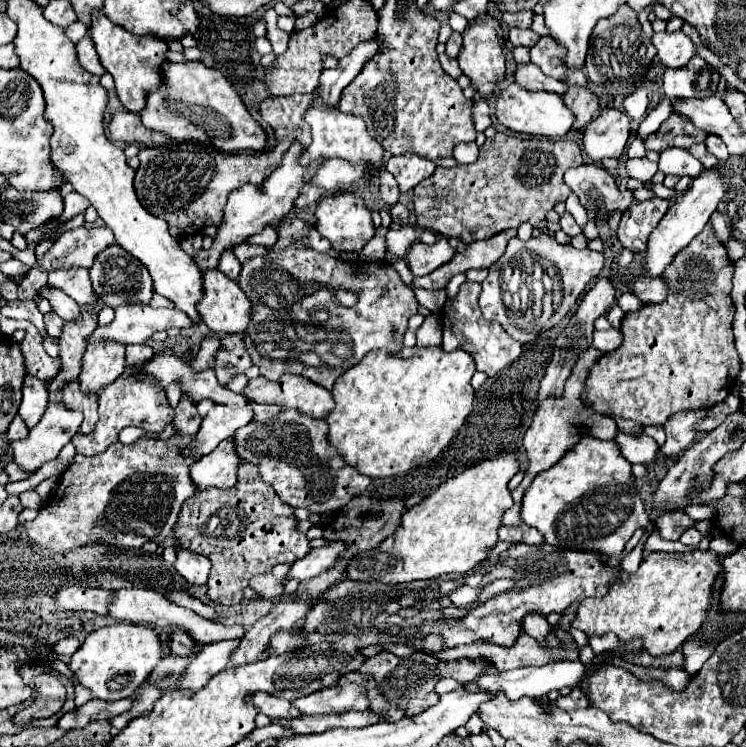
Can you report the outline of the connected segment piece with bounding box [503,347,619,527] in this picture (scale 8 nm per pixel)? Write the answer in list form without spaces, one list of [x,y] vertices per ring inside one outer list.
[[[589,347],[585,349],[581,355],[579,355],[579,361],[577,365],[573,367],[573,375],[567,379],[565,383],[565,393],[561,399],[555,399],[555,397],[547,397],[547,401],[543,401],[533,417],[533,423],[529,425],[527,433],[525,433],[525,439],[523,439],[523,447],[527,451],[527,469],[525,469],[525,477],[523,481],[519,483],[517,489],[511,491],[513,495],[513,507],[505,511],[503,515],[503,525],[509,525],[509,527],[517,527],[523,523],[521,519],[521,503],[523,503],[523,495],[527,491],[527,487],[531,485],[531,481],[535,479],[535,475],[539,471],[545,471],[549,467],[553,467],[553,463],[557,463],[567,451],[569,447],[573,447],[579,439],[581,439],[581,427],[589,427],[589,435],[591,437],[597,437],[597,439],[615,439],[615,435],[619,433],[619,427],[615,425],[613,419],[609,417],[601,417],[597,413],[593,413],[589,407],[583,405],[583,401],[579,399],[581,391],[583,391],[583,385],[585,385],[585,379],[587,379],[587,373],[589,369],[597,363],[597,359],[601,357],[603,353],[597,351],[595,347]]]

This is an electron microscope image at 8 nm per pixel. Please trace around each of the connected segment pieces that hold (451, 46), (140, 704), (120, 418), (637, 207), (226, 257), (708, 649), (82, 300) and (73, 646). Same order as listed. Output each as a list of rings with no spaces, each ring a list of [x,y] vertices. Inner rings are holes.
[[[453,31],[453,33],[449,35],[449,39],[447,39],[447,51],[445,51],[445,53],[447,53],[449,57],[457,57],[459,49],[461,49],[461,33]]]
[[[145,681],[145,685],[141,685],[141,689],[137,689],[137,693],[133,695],[133,705],[131,705],[131,709],[125,711],[125,713],[121,713],[121,715],[117,715],[115,719],[111,719],[113,727],[123,729],[131,719],[135,719],[135,717],[139,717],[139,715],[147,715],[147,713],[153,709],[155,701],[157,701],[161,695],[163,695],[163,689],[159,689],[157,685]]]
[[[127,369],[117,381],[107,385],[99,395],[99,421],[97,429],[91,435],[75,435],[73,445],[77,447],[77,453],[83,455],[95,455],[105,451],[111,443],[117,441],[117,435],[123,427],[141,427],[153,433],[161,433],[171,421],[173,421],[173,409],[167,403],[165,391],[159,385],[153,385],[153,381],[137,381],[133,375],[139,369]]]
[[[653,197],[645,203],[633,203],[633,209],[629,209],[629,213],[625,213],[619,223],[617,239],[621,245],[633,253],[643,253],[649,233],[657,227],[667,209],[669,201],[659,197]]]
[[[223,251],[223,253],[221,253],[221,259],[219,259],[217,269],[219,269],[221,273],[225,273],[227,277],[237,279],[237,277],[239,277],[239,271],[241,271],[241,263],[233,257],[233,253],[231,253],[231,251]]]
[[[687,643],[683,645],[683,657],[685,657],[685,671],[689,675],[695,675],[705,659],[709,659],[713,653],[711,645],[699,645],[699,643]]]
[[[69,267],[69,269],[59,269],[59,271],[55,269],[49,273],[47,284],[65,291],[79,305],[89,305],[89,303],[95,305],[97,303],[87,269],[81,269],[81,267],[75,267],[75,269]]]
[[[65,637],[65,639],[61,639],[53,649],[61,655],[61,657],[71,657],[77,649],[79,649],[79,641],[75,639],[75,637]]]

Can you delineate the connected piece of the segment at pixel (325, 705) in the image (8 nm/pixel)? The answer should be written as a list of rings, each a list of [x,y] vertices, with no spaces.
[[[349,683],[343,687],[325,687],[317,693],[299,697],[293,705],[303,715],[317,715],[317,713],[347,713],[347,711],[365,711],[367,697],[365,689],[357,683]]]

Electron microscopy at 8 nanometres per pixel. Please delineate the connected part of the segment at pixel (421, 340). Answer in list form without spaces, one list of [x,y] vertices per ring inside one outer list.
[[[429,315],[417,331],[417,345],[439,345],[441,343],[441,321],[437,315]]]

